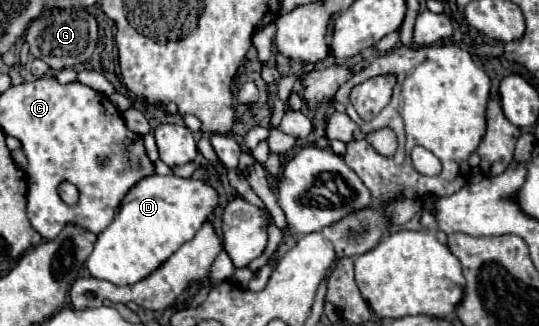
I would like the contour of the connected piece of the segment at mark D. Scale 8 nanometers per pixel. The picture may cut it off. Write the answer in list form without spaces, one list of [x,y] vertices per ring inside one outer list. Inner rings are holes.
[[[159,174],[141,178],[141,182],[137,182],[123,198],[111,226],[97,236],[95,248],[87,258],[91,276],[113,282],[117,286],[143,280],[155,268],[159,268],[181,244],[195,236],[215,206],[217,192],[205,182]]]

